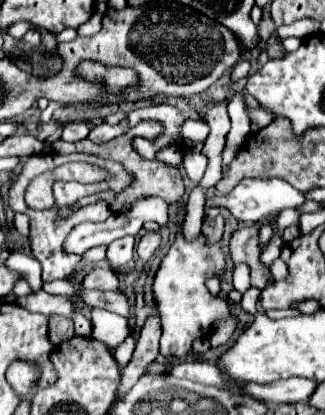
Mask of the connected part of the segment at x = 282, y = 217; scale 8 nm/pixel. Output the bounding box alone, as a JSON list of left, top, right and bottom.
[277,208,300,236]

